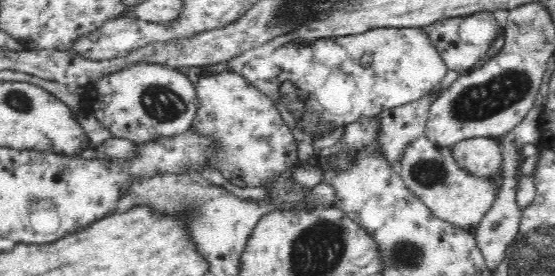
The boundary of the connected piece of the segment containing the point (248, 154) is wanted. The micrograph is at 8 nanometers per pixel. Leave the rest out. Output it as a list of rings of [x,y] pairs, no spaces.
[[[227,73],[200,77],[195,84],[198,99],[192,130],[197,135],[210,135],[219,147],[210,159],[213,169],[239,187],[264,187],[283,171],[300,164],[298,141],[273,100],[261,93],[243,74]]]

